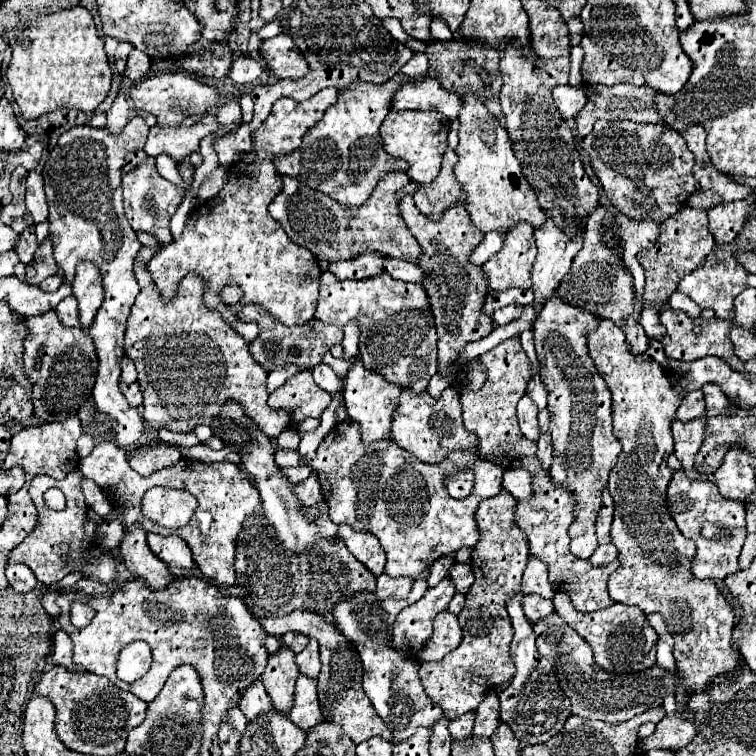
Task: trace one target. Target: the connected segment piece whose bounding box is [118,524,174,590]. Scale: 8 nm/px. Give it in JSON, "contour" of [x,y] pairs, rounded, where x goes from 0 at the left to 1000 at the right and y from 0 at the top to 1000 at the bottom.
{"contour":[[[175,693],[172,698],[164,698],[164,712],[159,714],[159,735],[169,754],[177,762],[193,765],[196,778],[217,778],[222,770],[228,770],[228,759],[222,757],[220,746],[201,733],[201,728],[193,720],[193,704],[188,696]]]}

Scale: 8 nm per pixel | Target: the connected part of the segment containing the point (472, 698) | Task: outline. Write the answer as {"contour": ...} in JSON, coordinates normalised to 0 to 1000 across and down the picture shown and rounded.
{"contour":[[[661,648],[661,653],[656,653],[653,659],[635,664],[630,675],[635,714],[624,725],[622,743],[630,767],[616,786],[614,807],[606,812],[606,823],[614,839],[611,852],[582,876],[556,878],[556,897],[566,921],[585,937],[587,947],[595,952],[630,939],[643,915],[664,902],[675,902],[683,889],[675,868],[680,833],[669,810],[669,796],[683,783],[688,783],[690,757],[698,738],[698,714],[683,693],[680,677],[683,661],[672,653],[672,648]]]}

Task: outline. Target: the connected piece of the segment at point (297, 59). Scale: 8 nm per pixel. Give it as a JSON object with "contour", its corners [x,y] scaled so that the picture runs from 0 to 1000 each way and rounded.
{"contour":[[[368,45],[357,53],[349,53],[344,61],[344,74],[352,79],[357,95],[368,103],[394,106],[402,103],[407,95],[407,82],[402,71],[378,45]]]}

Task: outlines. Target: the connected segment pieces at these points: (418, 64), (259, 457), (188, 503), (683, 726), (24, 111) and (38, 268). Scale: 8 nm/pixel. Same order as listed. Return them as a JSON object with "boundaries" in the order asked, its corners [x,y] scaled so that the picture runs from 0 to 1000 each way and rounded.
{"boundaries":[[[[548,71],[548,77],[537,82],[537,87],[529,93],[529,98],[537,103],[556,103],[563,95],[566,95],[566,77],[561,71]]],[[[299,532],[299,537],[291,542],[291,548],[278,561],[278,566],[280,566],[283,577],[296,585],[296,590],[302,590],[307,598],[315,598],[320,603],[323,619],[336,627],[339,646],[341,646],[344,659],[349,664],[352,685],[360,690],[360,698],[365,701],[365,709],[376,720],[376,725],[399,728],[399,725],[415,720],[415,696],[407,685],[399,685],[399,677],[397,677],[399,667],[386,653],[386,643],[389,643],[386,638],[405,635],[410,630],[413,619],[407,614],[397,614],[392,619],[373,619],[373,627],[376,627],[373,630],[370,619],[362,611],[362,598],[360,598],[360,590],[357,590],[357,579],[349,571],[344,571],[344,566],[328,550],[323,550],[323,542],[312,532]]],[[[198,646],[190,653],[188,669],[190,680],[204,690],[217,697],[235,698],[254,685],[259,675],[259,661],[254,661],[251,653],[243,653],[243,648]]],[[[794,423],[791,434],[778,439],[778,466],[780,474],[788,481],[788,489],[794,489],[794,497],[799,500],[807,521],[810,521],[810,561],[812,561],[812,577],[823,587],[823,598],[817,603],[815,616],[807,624],[804,632],[804,648],[812,659],[815,675],[812,675],[812,690],[810,690],[810,720],[817,728],[820,749],[817,754],[804,765],[804,783],[810,794],[823,799],[844,802],[849,810],[870,810],[884,825],[884,833],[892,844],[892,870],[897,881],[897,913],[894,913],[894,931],[897,939],[892,944],[881,944],[876,955],[868,958],[868,968],[857,976],[852,976],[847,984],[854,992],[860,989],[902,989],[921,974],[921,958],[915,952],[902,952],[899,944],[905,934],[910,931],[910,918],[931,913],[937,902],[952,892],[968,889],[976,884],[979,865],[968,854],[968,833],[974,828],[974,815],[968,802],[963,799],[960,788],[952,786],[950,775],[942,767],[923,767],[913,757],[915,738],[921,733],[921,720],[899,706],[892,688],[886,685],[881,675],[881,646],[889,632],[889,622],[881,616],[881,606],[892,595],[892,582],[886,571],[886,561],[892,556],[892,545],[897,542],[902,526],[884,511],[884,500],[878,500],[878,489],[870,479],[849,474],[849,468],[836,468],[833,458],[828,455],[825,439],[810,426],[810,423]]],[[[101,8],[40,26],[29,50],[19,61],[8,101],[19,119],[26,151],[34,159],[45,159],[77,143],[124,148],[146,119],[148,93],[124,24],[114,11]]],[[[61,315],[50,325],[45,344],[34,352],[34,373],[50,378],[56,370],[61,370],[63,365],[71,365],[71,362],[77,362],[77,352],[69,339],[69,317]]]]}

